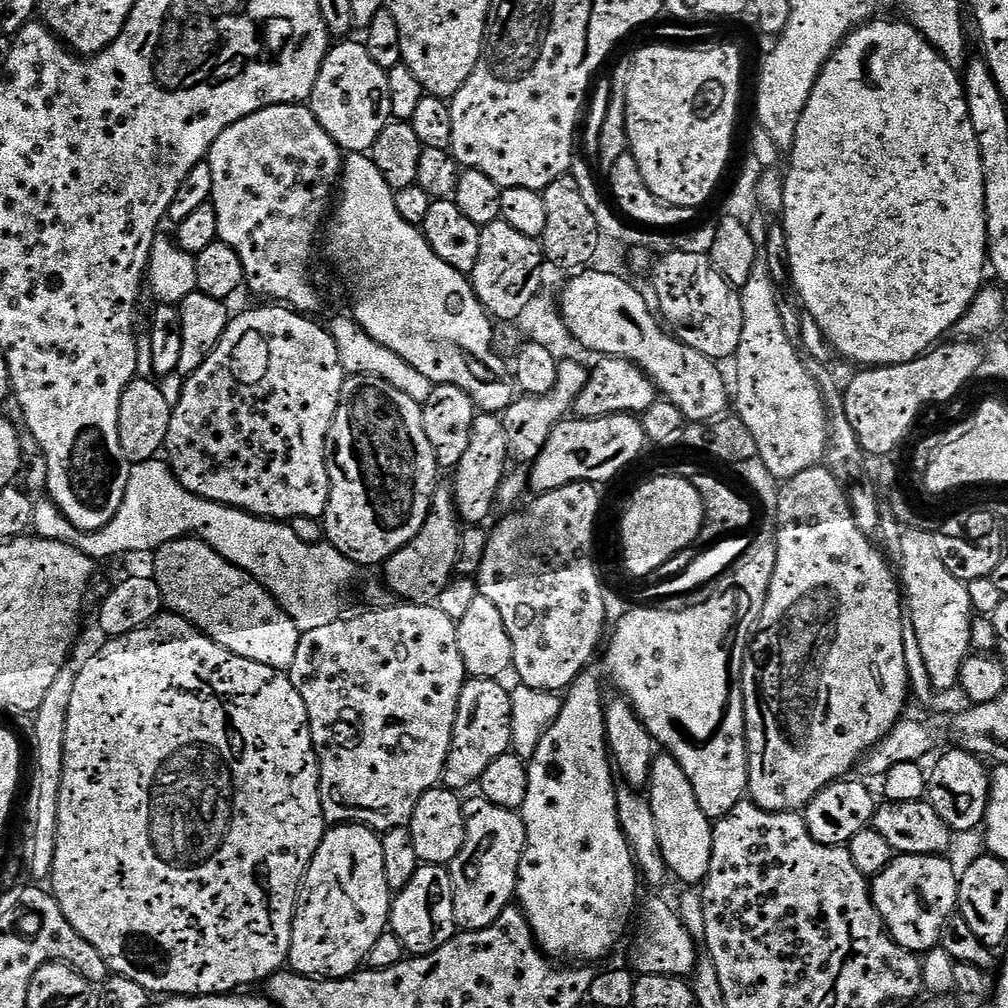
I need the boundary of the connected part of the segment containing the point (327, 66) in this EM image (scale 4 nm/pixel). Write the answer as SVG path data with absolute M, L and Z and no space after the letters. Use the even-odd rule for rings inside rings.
M348 38L336 42L328 49L328 56L322 62L318 82L310 97L312 113L318 118L322 130L334 138L334 142L345 153L371 153L378 134L393 123L391 110L390 82L388 72L370 58L363 43L355 44L355 39Z

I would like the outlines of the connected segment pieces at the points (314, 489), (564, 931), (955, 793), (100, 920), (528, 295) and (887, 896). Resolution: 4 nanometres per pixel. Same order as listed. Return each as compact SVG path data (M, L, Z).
M264 306L268 308L252 308L241 316L233 315L228 321L228 328L216 343L216 349L198 366L198 370L183 381L181 398L173 407L166 445L166 460L178 482L195 496L206 498L210 502L225 504L248 512L252 516L261 516L263 520L320 520L323 517L330 498L330 482L328 481L328 432L340 409L340 396L346 373L338 358L338 346L334 346L334 338L327 327L315 324L315 319L301 314L287 306Z
M586 670L573 682L571 688L567 689L558 718L540 739L532 759L527 761L528 789L526 790L526 802L522 809L522 815L524 829L528 835L528 845L524 848L524 857L520 863L520 877L516 883L516 896L518 897L519 907L528 920L528 925L532 928L532 935L535 936L537 944L540 945L541 952L549 958L555 958L557 961L564 960L560 962L592 962L588 960L606 959L619 946L620 939L627 934L628 927L632 924L632 915L635 912L637 915L638 912L636 895L639 894L640 888L642 889L642 877L636 866L636 857L632 855L632 848L628 845L628 840L624 837L624 831L620 825L614 783L612 784L614 764L610 759L608 735L604 731L605 709L606 696L600 693L600 684L591 676L591 671Z
M953 747L930 772L930 787L927 799L934 810L952 829L953 833L972 832L985 823L988 814L988 801L992 799L990 771L983 759L974 752Z
M161 614L161 615L159 615L159 616L157 616L157 617L156 617L156 619L155 619L155 620L152 620L152 621L150 621L150 622L149 622L149 624L148 624L148 625L146 625L146 626L145 626L145 628L139 628L139 629L138 629L138 630L134 630L134 631L133 631L133 632L131 632L131 633L130 633L130 634L126 634L126 635L125 635L125 636L113 636L113 637L111 637L111 639L109 639L109 640L108 640L108 641L107 641L107 642L104 642L104 643L108 643L108 644L104 644L104 645L102 645L102 646L101 646L101 648L100 648L100 649L98 649L98 650L97 650L97 652L96 652L96 653L94 653L94 654L93 654L93 656L92 656L92 657L90 657L90 658L89 658L89 660L88 660L88 661L86 661L86 662L85 662L85 664L84 664L84 665L82 665L82 666L81 666L81 665L79 665L79 668L78 668L78 671L77 671L77 674L76 674L76 681L75 681L75 682L74 682L74 690L73 690L73 691L72 691L72 693L71 693L71 694L70 694L70 710L69 710L69 711L68 711L68 717L67 717L67 718L66 718L66 742L65 742L65 743L64 743L64 767L63 767L63 768L61 768L61 769L60 769L60 801L59 801L59 802L58 802L58 838L57 838L57 839L56 839L56 849L55 849L55 850L54 850L54 866L53 866L53 867L52 867L52 875L51 875L51 877L50 877L50 891L51 891L51 893L52 893L52 895L53 895L53 896L55 896L55 897L56 897L56 901L57 901L57 902L58 902L58 906L59 906L59 907L60 907L60 909L61 909L61 910L62 910L62 914L66 914L66 918L67 918L67 919L68 919L68 921L69 921L69 922L70 922L70 926L74 926L74 930L78 930L78 934L82 934L82 938L86 938L86 942L90 942L90 946L94 946L94 950L98 950L98 954L102 954L102 955L103 955L103 956L104 956L104 959L105 959L105 960L107 960L107 962L108 962L108 967L109 967L109 969L111 969L111 971L112 971L112 972L113 972L113 973L115 973L115 975L118 975L118 976L125 976L125 977L126 977L126 978L130 978L130 982L138 982L138 986L142 986L142 987L143 987L143 988L145 988L145 989L146 989L146 990L147 990L147 992L148 992L148 993L150 993L150 994L156 994L156 992L164 992L164 993L160 993L160 994L163 994L163 995L164 995L164 996L165 996L165 997L170 997L170 996L214 996L214 995L217 995L217 994L232 994L232 993L235 993L235 992L236 992L236 991L237 991L237 990L244 990L244 989L247 989L247 988L244 988L244 987L246 987L246 986L247 986L247 984L256 984L256 983L258 983L258 982L259 982L259 980L260 980L260 983L261 983L261 982L264 982L264 981L267 981L267 979L268 979L268 977L269 977L269 976L272 976L272 975L274 975L274 974L275 974L275 973L276 973L276 972L279 972L279 971L281 971L281 969L283 969L283 968L284 968L284 967L285 967L285 965L287 965L287 964L288 964L288 951L289 951L289 950L290 950L290 942L291 942L291 941L292 941L292 923L293 923L293 922L294 922L294 918L295 918L295 917L296 917L296 905L297 905L297 903L298 903L298 897L299 897L299 894L300 894L300 890L301 890L301 887L302 887L302 885L303 885L303 883L304 883L304 876L305 876L305 874L306 874L306 873L307 873L307 872L308 872L308 868L309 868L309 866L310 866L310 865L311 865L311 864L312 864L312 859L313 859L313 858L314 858L314 854L315 854L315 853L316 853L316 851L317 851L317 850L318 850L318 846L319 846L319 845L320 845L320 843L321 843L321 842L323 842L323 840L324 840L324 834L325 834L325 831L326 831L326 821L325 821L325 818L324 818L324 811L323 811L323 810L322 810L322 802L321 802L321 801L320 801L320 759L318 759L318 758L317 758L317 756L316 756L316 747L315 747L315 746L314 746L314 742L313 742L313 741L312 741L312 731L311 731L311 730L310 730L310 726L309 726L309 725L308 725L308 715L307 715L307 714L306 714L306 702L302 702L302 694L298 694L298 690L297 690L297 689L296 689L296 687L295 687L295 686L294 686L294 682L293 682L293 681L292 681L292 677L291 677L291 675L289 675L289 673L288 673L288 672L287 672L287 671L284 671L284 670L281 670L281 669L278 669L278 668L271 668L271 667L270 667L270 666L262 666L262 662L250 662L250 658L238 658L238 657L237 657L237 656L235 656L235 655L234 655L234 654L230 654L230 650L226 650L226 649L225 649L225 648L223 648L223 647L222 647L222 646L218 646L218 645L217 645L217 644L216 644L216 643L215 643L215 642L214 642L214 641L213 641L213 640L211 640L211 639L210 639L210 637L208 637L208 636L206 636L206 635L204 635L204 633L203 633L203 632L199 632L199 630L197 630L197 629L196 629L196 627L194 627L194 625L192 625L192 624L191 624L191 622L189 622L189 621L188 621L188 620L183 620L183 619L182 619L182 617L180 617L180 616L178 616L178 615L175 615L175 614Z
M498 219L481 227L478 262L470 274L472 288L485 311L495 321L516 322L544 283L543 245Z
M897 855L892 864L878 874L870 884L872 901L884 920L888 933L908 952L925 954L943 941L960 898L958 868L938 856Z

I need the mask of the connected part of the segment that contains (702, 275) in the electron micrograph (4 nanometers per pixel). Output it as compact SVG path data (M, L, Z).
M668 252L656 264L656 273L652 276L652 288L656 291L655 303L660 303L659 311L664 311L663 319L676 339L686 346L698 350L698 354L706 354L706 358L717 362L731 361L742 342L744 315L740 292L719 270L712 265L711 255L700 252Z

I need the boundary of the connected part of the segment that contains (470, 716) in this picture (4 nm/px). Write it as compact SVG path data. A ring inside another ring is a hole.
M469 679L460 695L456 711L456 725L452 735L452 749L448 751L448 765L444 768L443 787L461 790L475 785L486 774L490 762L505 755L512 746L512 697L499 679Z

